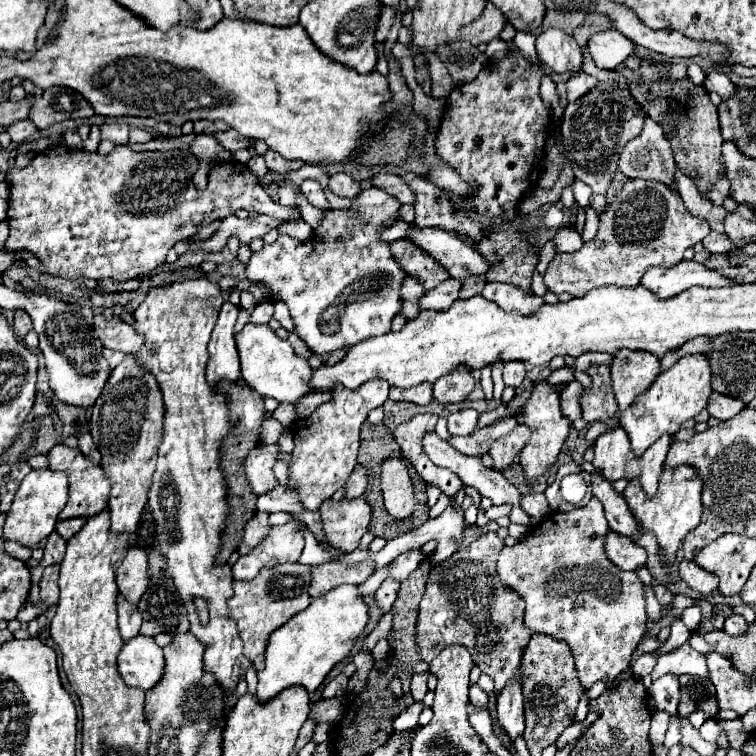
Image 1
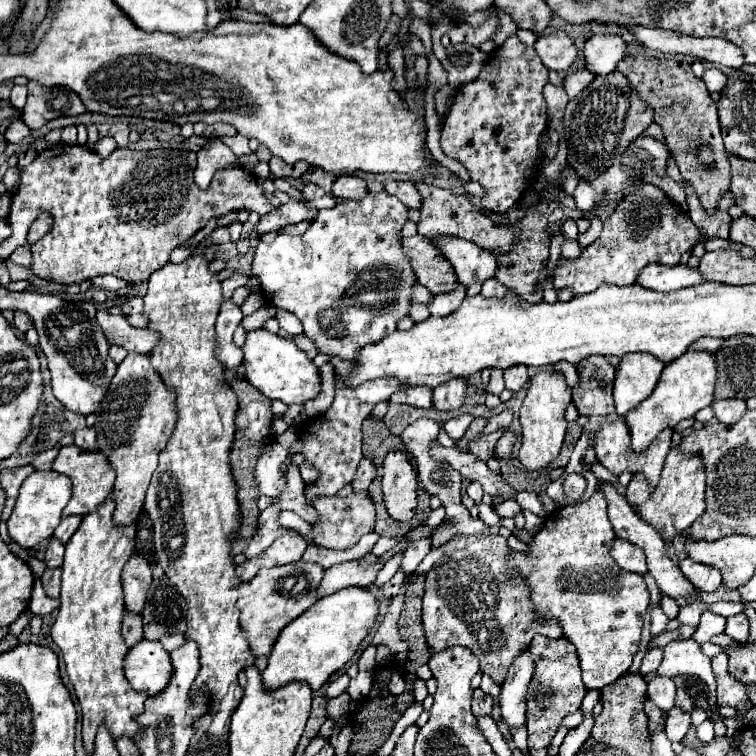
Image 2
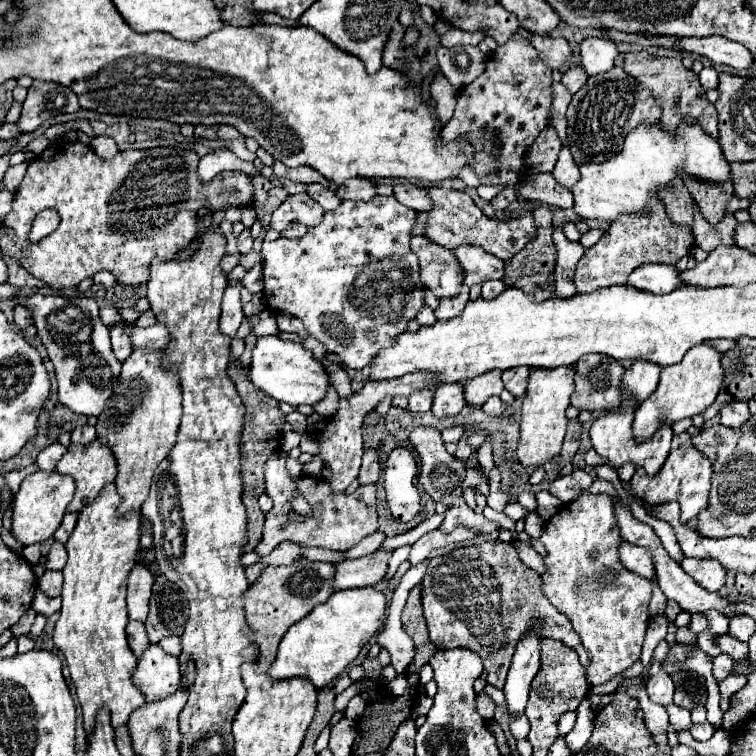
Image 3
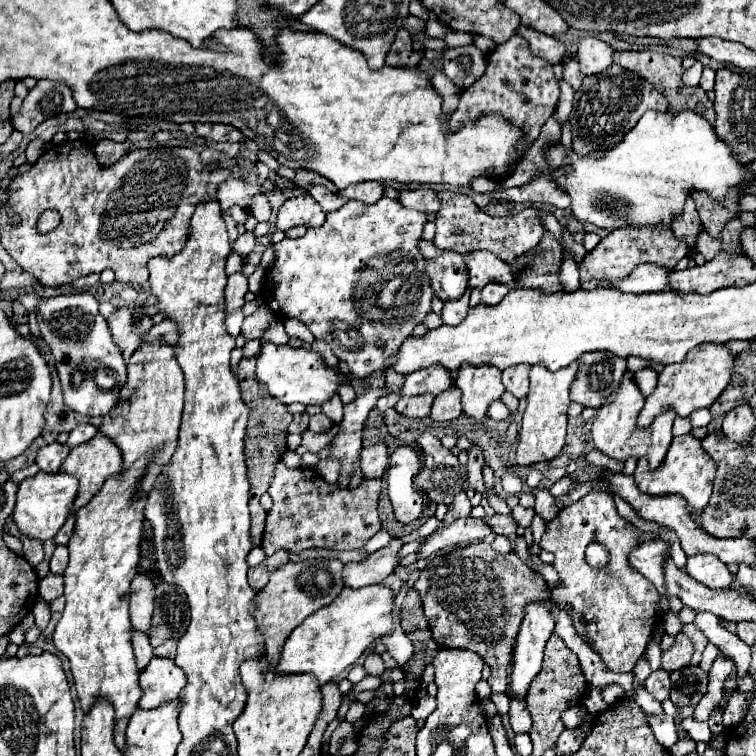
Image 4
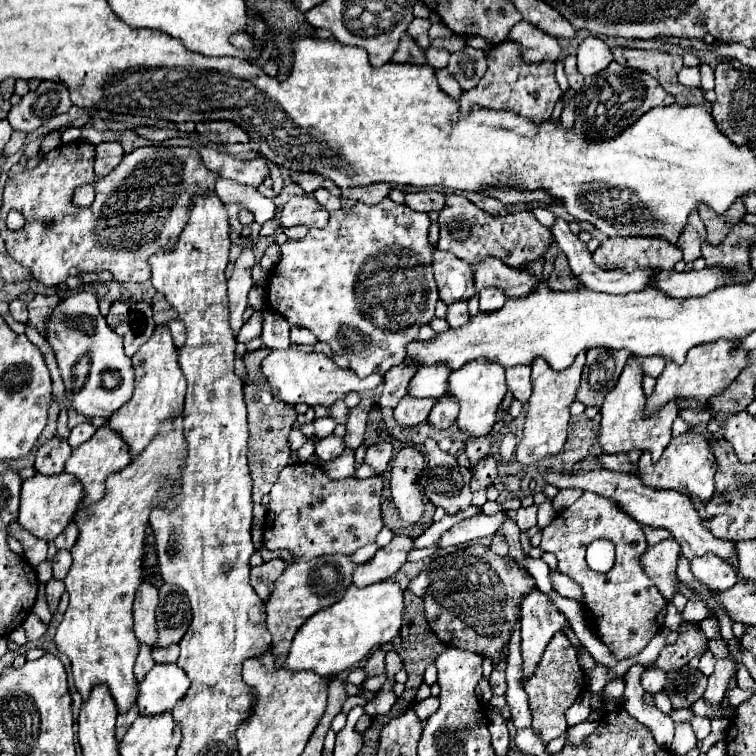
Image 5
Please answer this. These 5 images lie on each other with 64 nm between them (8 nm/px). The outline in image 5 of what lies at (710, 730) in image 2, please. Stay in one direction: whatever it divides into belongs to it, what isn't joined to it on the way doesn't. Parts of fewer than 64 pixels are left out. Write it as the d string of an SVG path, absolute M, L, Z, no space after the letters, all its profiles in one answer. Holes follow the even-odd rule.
M696 716L696 718L692 718L690 724L692 724L694 734L696 734L698 740L704 740L704 738L710 734L710 720L708 720L708 718L700 718L700 716Z

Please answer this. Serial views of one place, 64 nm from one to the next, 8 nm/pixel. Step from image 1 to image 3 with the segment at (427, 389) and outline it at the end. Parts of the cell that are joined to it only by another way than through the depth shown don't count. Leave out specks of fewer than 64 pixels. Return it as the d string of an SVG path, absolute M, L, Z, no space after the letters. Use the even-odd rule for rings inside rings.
M424 390L424 392L414 392L412 396L402 396L402 398L396 396L392 404L410 412L428 412L432 406L432 398L434 398L434 390Z

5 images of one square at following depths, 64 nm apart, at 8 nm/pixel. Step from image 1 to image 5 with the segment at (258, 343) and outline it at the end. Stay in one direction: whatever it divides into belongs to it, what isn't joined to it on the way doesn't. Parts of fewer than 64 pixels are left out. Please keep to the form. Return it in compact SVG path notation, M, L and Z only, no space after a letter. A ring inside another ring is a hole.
M270 350L268 358L262 364L262 372L268 378L272 390L276 396L288 404L298 404L304 402L308 406L326 406L330 408L336 400L344 400L350 392L370 392L378 384L384 382L380 374L372 374L368 378L358 378L356 372L350 368L338 368L332 358L326 354L316 354L316 352L300 352L300 350Z

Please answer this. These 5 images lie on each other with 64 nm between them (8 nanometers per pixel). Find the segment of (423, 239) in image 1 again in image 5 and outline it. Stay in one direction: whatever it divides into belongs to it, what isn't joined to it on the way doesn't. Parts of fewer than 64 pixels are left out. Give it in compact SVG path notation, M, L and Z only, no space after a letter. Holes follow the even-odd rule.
M484 260L474 266L474 278L476 288L484 290L488 286L504 290L508 298L524 298L538 290L540 282L536 276L528 274L526 270L514 270L506 264L500 264L500 260Z

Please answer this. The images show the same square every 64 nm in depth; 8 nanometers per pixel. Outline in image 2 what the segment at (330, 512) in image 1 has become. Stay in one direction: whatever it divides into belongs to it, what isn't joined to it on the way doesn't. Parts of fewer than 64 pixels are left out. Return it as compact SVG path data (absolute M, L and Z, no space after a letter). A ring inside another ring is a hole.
M368 490L364 492L354 492L346 498L340 496L318 496L316 500L312 500L312 504L316 504L318 510L318 520L312 526L310 534L304 536L306 542L312 542L316 546L322 548L332 548L332 550L346 550L350 546L354 546L364 534L374 530L374 522L376 522L376 508L370 500Z

